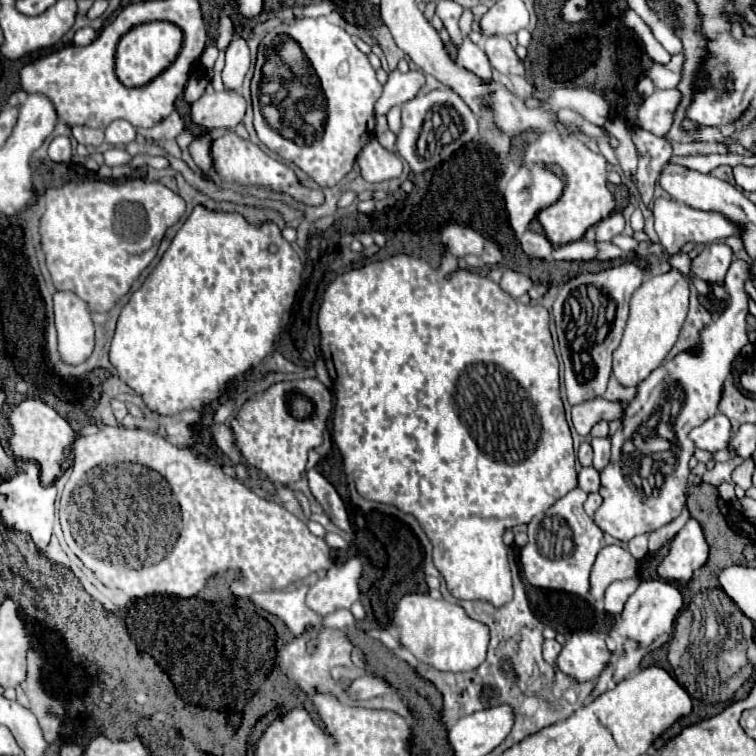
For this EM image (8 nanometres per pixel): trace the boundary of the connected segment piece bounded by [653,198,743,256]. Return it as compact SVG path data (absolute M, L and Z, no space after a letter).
M659 198L653 206L653 216L655 216L655 232L659 236L661 246L669 256L675 256L681 252L681 248L687 242L697 242L697 244L711 244L717 242L719 238L729 238L729 236L741 236L743 228L739 224L733 224L725 214L721 212L705 212L705 210L695 210L689 208L681 202L673 202L667 198Z

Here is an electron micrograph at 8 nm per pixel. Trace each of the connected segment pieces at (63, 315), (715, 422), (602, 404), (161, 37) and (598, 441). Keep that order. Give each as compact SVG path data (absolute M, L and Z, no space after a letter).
M57 292L53 296L53 302L55 302L55 326L57 326L57 338L59 338L59 346L57 346L59 356L69 366L83 364L95 348L95 328L93 328L91 312L87 304L73 292Z
M715 414L701 426L693 428L689 432L689 438L695 442L697 448L717 452L717 450L723 450L731 438L731 424L729 424L727 416Z
M593 398L593 400L587 400L585 404L577 404L571 408L571 422L579 436L587 436L595 422L599 422L599 420L609 422L615 418L623 418L623 410L625 408L617 402Z
M145 22L139 26L133 26L127 34L121 36L117 44L117 54L115 54L115 70L117 78L125 86L145 86L149 84L155 76L159 76L171 62L173 62L173 50L179 50L183 42L183 30L173 24L173 22Z
M593 438L591 446L593 446L593 468L603 470L609 464L609 456L611 456L609 438Z

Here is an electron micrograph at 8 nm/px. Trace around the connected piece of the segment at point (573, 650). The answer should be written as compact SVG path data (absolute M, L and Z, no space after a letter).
M575 632L567 638L561 654L557 656L557 666L563 674L585 682L595 680L611 654L605 646L605 640L593 632Z

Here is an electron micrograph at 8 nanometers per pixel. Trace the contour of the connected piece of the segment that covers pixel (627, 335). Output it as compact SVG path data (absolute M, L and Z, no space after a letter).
M669 270L667 274L649 276L641 288L635 290L629 302L629 318L621 344L613 352L613 374L621 386L637 386L643 382L677 342L687 316L689 284L689 278L685 278L679 270Z

